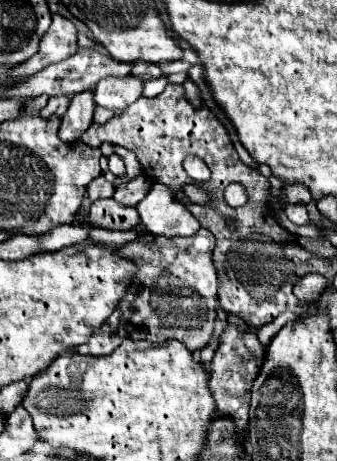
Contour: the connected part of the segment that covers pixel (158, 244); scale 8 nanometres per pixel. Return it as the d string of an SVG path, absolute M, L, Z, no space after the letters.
M199 229L191 237L159 237L151 233L139 235L135 241L117 249L119 257L135 263L137 273L129 283L125 297L119 301L111 317L97 329L85 345L75 347L81 355L109 355L123 339L147 339L163 343L169 339L181 341L191 353L203 349L213 335L215 305L217 305L217 275L211 261L215 237L207 229Z

